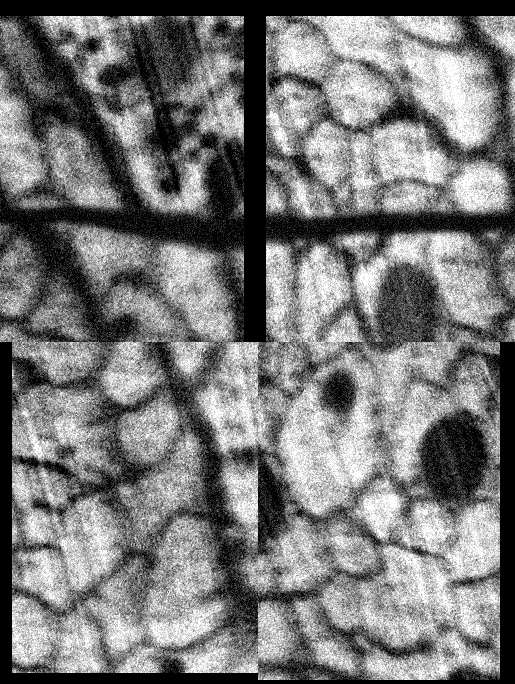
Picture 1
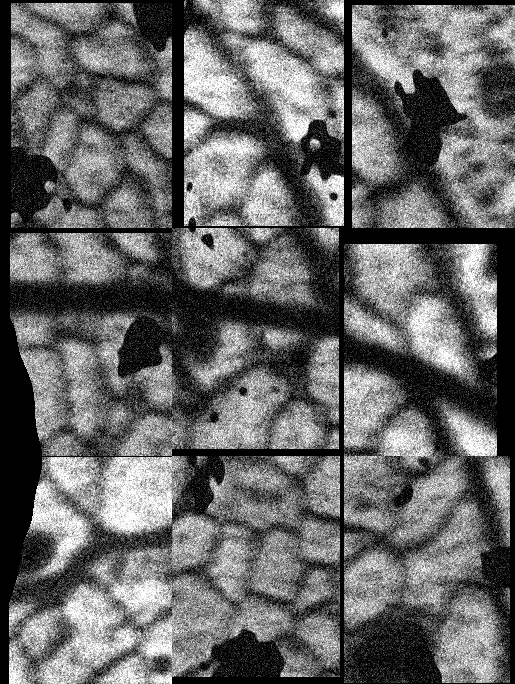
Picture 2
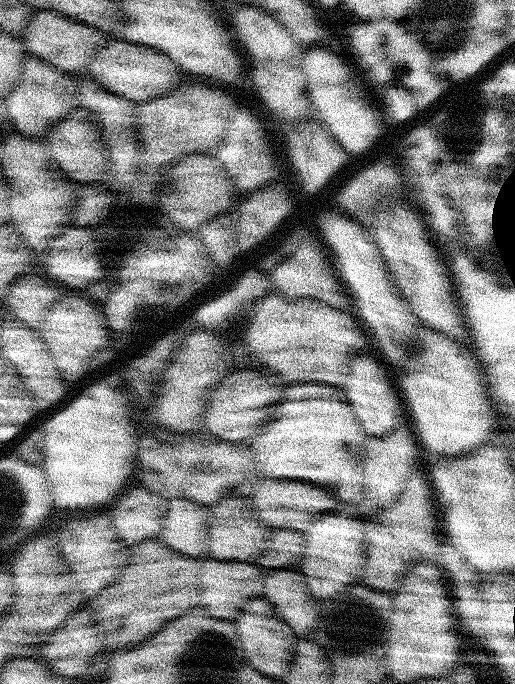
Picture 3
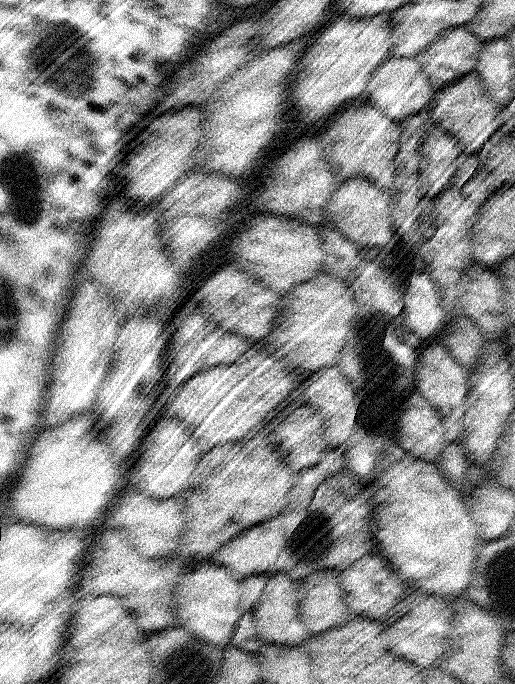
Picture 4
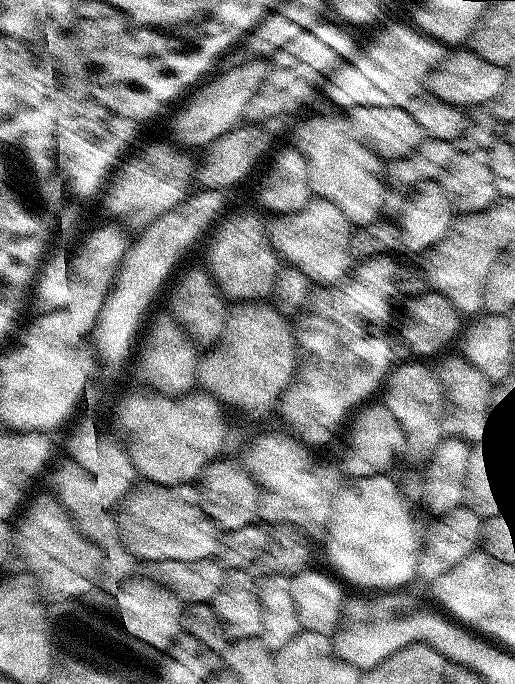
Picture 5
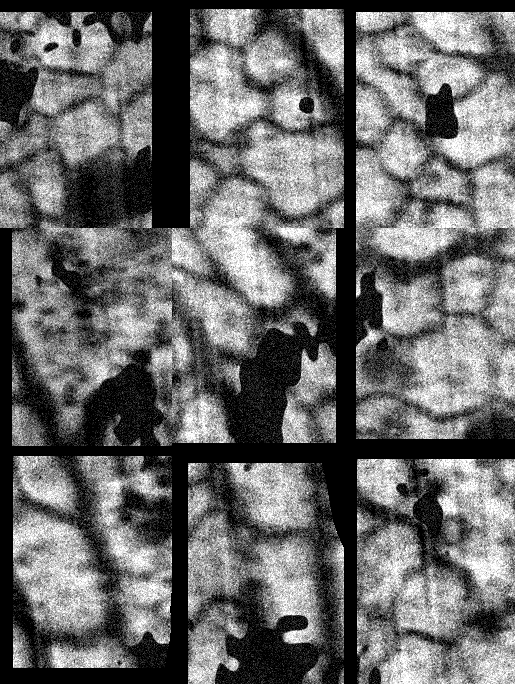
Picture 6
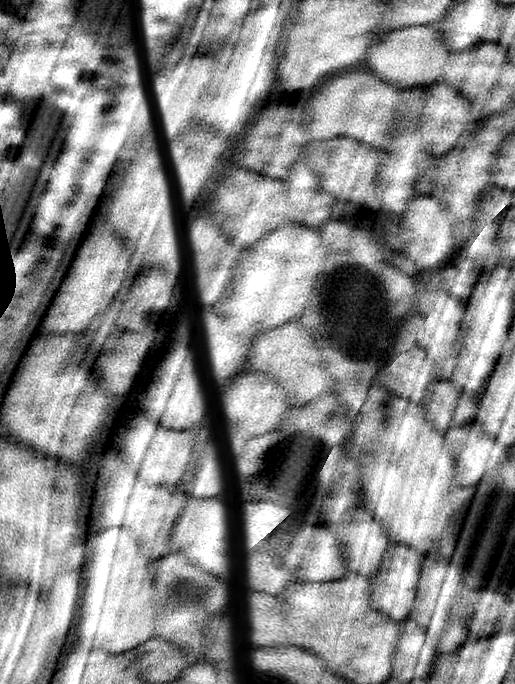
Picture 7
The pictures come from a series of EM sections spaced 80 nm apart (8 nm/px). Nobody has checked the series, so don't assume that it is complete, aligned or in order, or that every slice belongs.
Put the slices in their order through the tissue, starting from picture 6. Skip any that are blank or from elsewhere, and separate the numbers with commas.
6, 5, 2, 3, 4, 7, 1

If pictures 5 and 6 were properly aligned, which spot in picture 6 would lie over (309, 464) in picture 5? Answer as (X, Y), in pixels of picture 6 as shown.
(490, 632)

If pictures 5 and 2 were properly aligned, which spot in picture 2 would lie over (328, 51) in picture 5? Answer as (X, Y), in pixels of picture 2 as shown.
(241, 57)

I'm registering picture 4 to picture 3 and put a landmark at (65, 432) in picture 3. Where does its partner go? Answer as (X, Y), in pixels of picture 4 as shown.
(446, 518)

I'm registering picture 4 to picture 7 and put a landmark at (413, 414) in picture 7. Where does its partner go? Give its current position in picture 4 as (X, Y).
(432, 473)

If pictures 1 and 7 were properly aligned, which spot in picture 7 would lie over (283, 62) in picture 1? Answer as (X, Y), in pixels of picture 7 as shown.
(494, 26)

